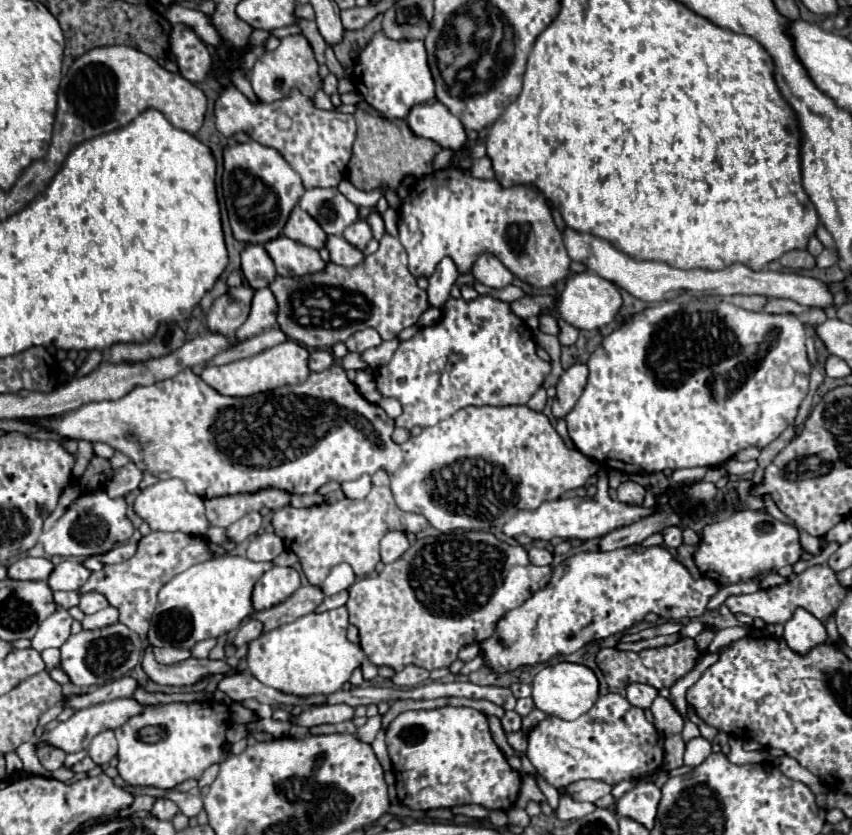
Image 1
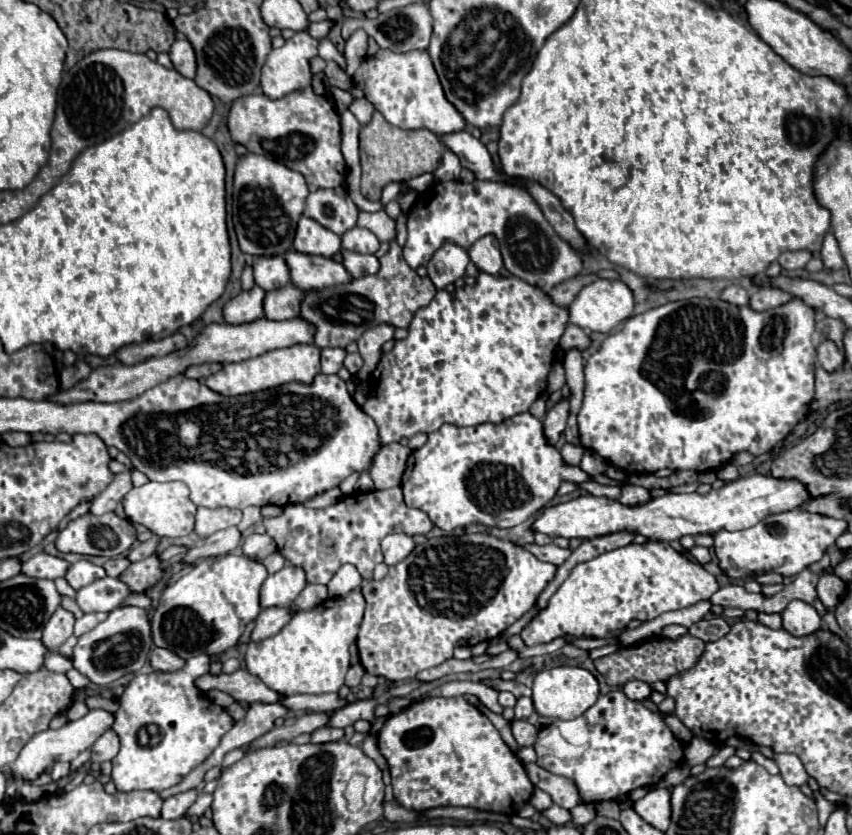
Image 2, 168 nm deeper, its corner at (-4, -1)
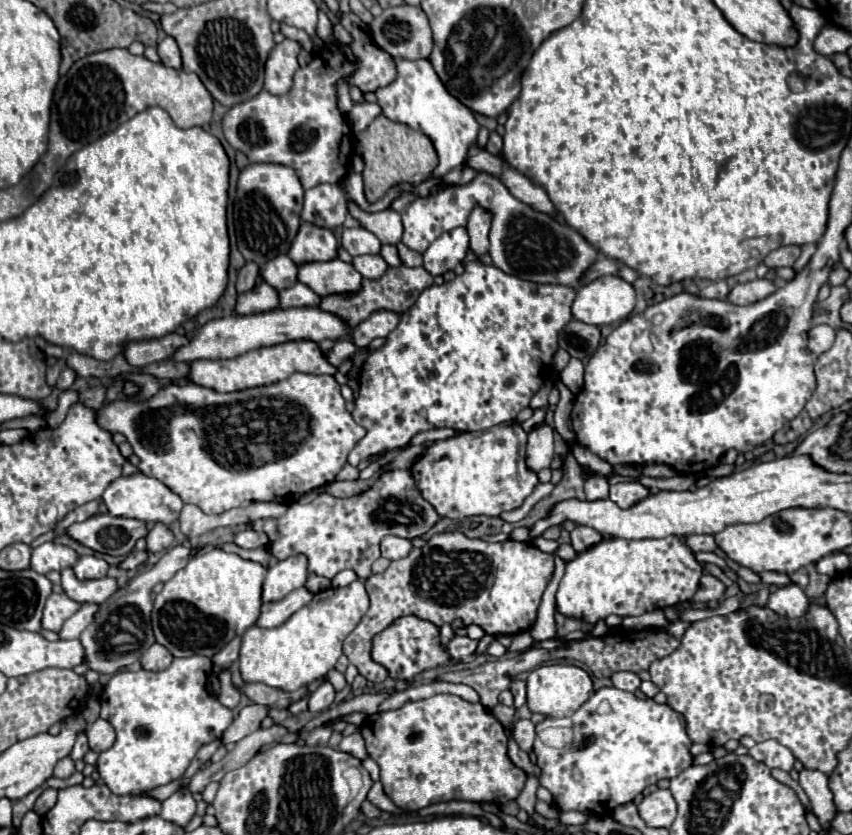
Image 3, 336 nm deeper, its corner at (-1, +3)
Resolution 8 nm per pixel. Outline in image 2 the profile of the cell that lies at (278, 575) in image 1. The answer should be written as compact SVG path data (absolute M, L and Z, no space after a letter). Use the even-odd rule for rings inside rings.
M285 565L281 571L269 575L261 587L261 607L291 605L307 585L305 571L295 565Z

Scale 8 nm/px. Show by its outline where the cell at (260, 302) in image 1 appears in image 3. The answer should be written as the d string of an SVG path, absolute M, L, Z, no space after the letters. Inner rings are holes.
M296 283L288 289L282 289L278 293L280 297L280 309L292 309L292 307L316 307L320 297L306 285Z

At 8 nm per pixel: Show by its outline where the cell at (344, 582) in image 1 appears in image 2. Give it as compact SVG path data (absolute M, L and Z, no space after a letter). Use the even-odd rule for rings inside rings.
M343 565L335 575L333 579L329 581L329 597L341 597L341 595L347 595L349 591L353 589L359 589L361 587L361 575L357 573L357 569L353 569L353 565Z

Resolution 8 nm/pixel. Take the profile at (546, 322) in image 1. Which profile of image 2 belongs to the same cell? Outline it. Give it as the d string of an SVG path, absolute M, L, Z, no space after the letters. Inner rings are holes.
M567 325L565 333L563 333L563 337L561 337L561 343L559 343L559 347L561 347L563 351L569 351L569 349L585 351L589 345L591 345L589 335L587 335L581 327L577 327L577 325Z

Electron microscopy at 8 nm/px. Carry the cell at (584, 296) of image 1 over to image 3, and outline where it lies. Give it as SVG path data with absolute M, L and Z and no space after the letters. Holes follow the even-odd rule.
M606 275L576 291L572 315L588 325L612 325L626 319L636 305L634 287L618 275Z

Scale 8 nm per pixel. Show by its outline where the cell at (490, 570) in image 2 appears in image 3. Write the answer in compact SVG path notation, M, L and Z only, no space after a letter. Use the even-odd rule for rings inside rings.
M460 531L434 535L424 547L412 549L404 559L390 561L384 573L370 575L364 581L370 609L346 637L344 655L368 681L382 683L390 673L370 657L370 649L374 635L382 633L382 629L386 629L390 621L398 621L398 617L414 615L438 627L446 623L452 625L460 619L466 627L478 625L490 635L526 631L536 619L536 609L552 573L554 555L540 551L532 543L518 543L512 539L490 543L484 539L470 539Z

